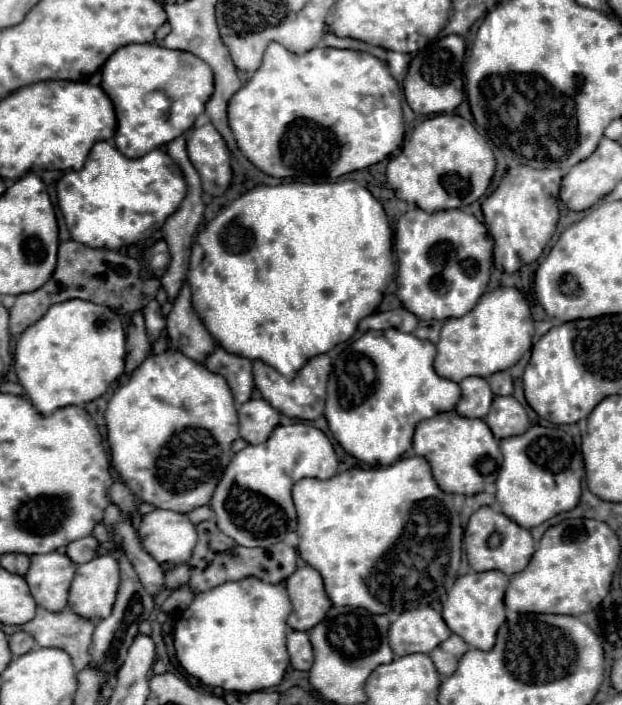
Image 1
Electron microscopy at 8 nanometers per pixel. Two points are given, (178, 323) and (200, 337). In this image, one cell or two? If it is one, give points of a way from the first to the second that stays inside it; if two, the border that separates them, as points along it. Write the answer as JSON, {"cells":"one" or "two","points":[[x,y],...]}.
{"cells":"one","points":[[188,331]]}

